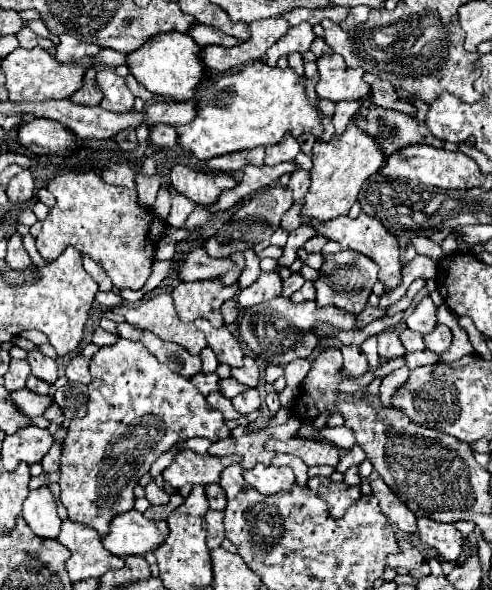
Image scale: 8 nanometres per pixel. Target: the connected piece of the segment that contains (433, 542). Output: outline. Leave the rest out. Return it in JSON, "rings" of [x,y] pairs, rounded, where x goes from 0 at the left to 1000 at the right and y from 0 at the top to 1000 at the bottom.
{"rings":[[[868,876],[848,880],[848,907],[856,920],[892,934],[904,951],[929,951],[941,934],[941,907],[929,900],[925,886],[888,886]]]}

